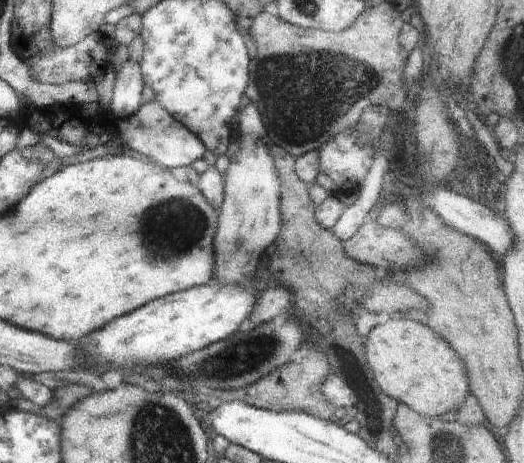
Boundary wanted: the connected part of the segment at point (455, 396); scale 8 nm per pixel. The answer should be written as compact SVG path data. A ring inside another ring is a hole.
M393 314L384 324L376 325L364 339L368 370L382 392L406 404L413 414L438 417L452 408L462 408L472 395L468 370L460 354L444 338L412 317Z

